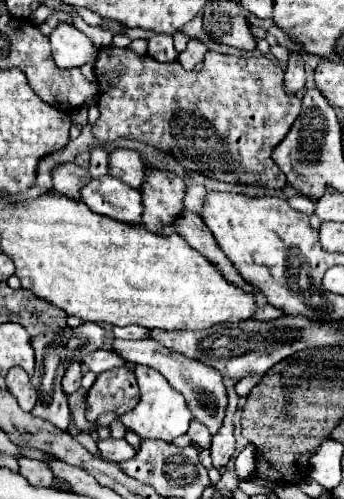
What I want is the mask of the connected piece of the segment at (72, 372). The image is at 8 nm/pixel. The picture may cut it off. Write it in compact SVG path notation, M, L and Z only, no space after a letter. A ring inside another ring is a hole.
M72 362L64 374L64 380L62 380L62 388L64 392L70 396L72 392L76 392L80 388L80 382L82 382L82 372L80 372L80 364L78 362Z

